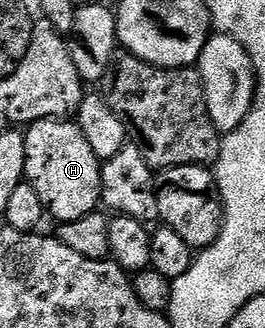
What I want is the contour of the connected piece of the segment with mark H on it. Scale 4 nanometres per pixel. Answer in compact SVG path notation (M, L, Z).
M70 119L36 121L24 133L26 139L25 184L40 195L40 203L47 214L58 223L84 219L95 212L102 200L102 165L88 147L88 139L80 127Z

